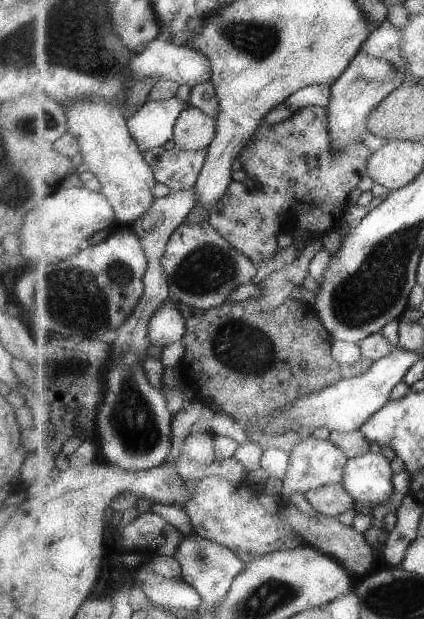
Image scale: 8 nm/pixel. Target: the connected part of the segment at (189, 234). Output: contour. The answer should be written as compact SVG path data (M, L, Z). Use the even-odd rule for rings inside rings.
M198 223L182 225L174 231L168 242L166 251L161 257L162 265L168 274L170 302L174 304L186 304L192 308L208 311L219 308L226 302L230 302L230 295L240 285L248 285L254 281L254 277L260 273L260 266L264 263L255 262L245 255L236 246L233 246L220 232L210 223Z

